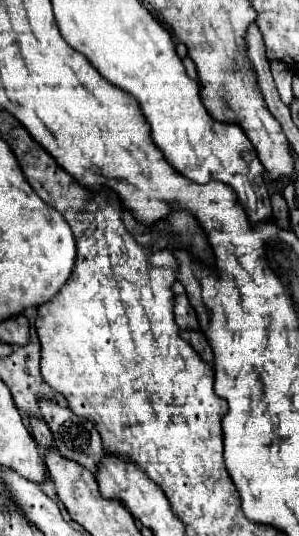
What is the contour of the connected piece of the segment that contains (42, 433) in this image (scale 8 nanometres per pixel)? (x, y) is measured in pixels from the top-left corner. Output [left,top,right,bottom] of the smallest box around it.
[29,417,55,449]

